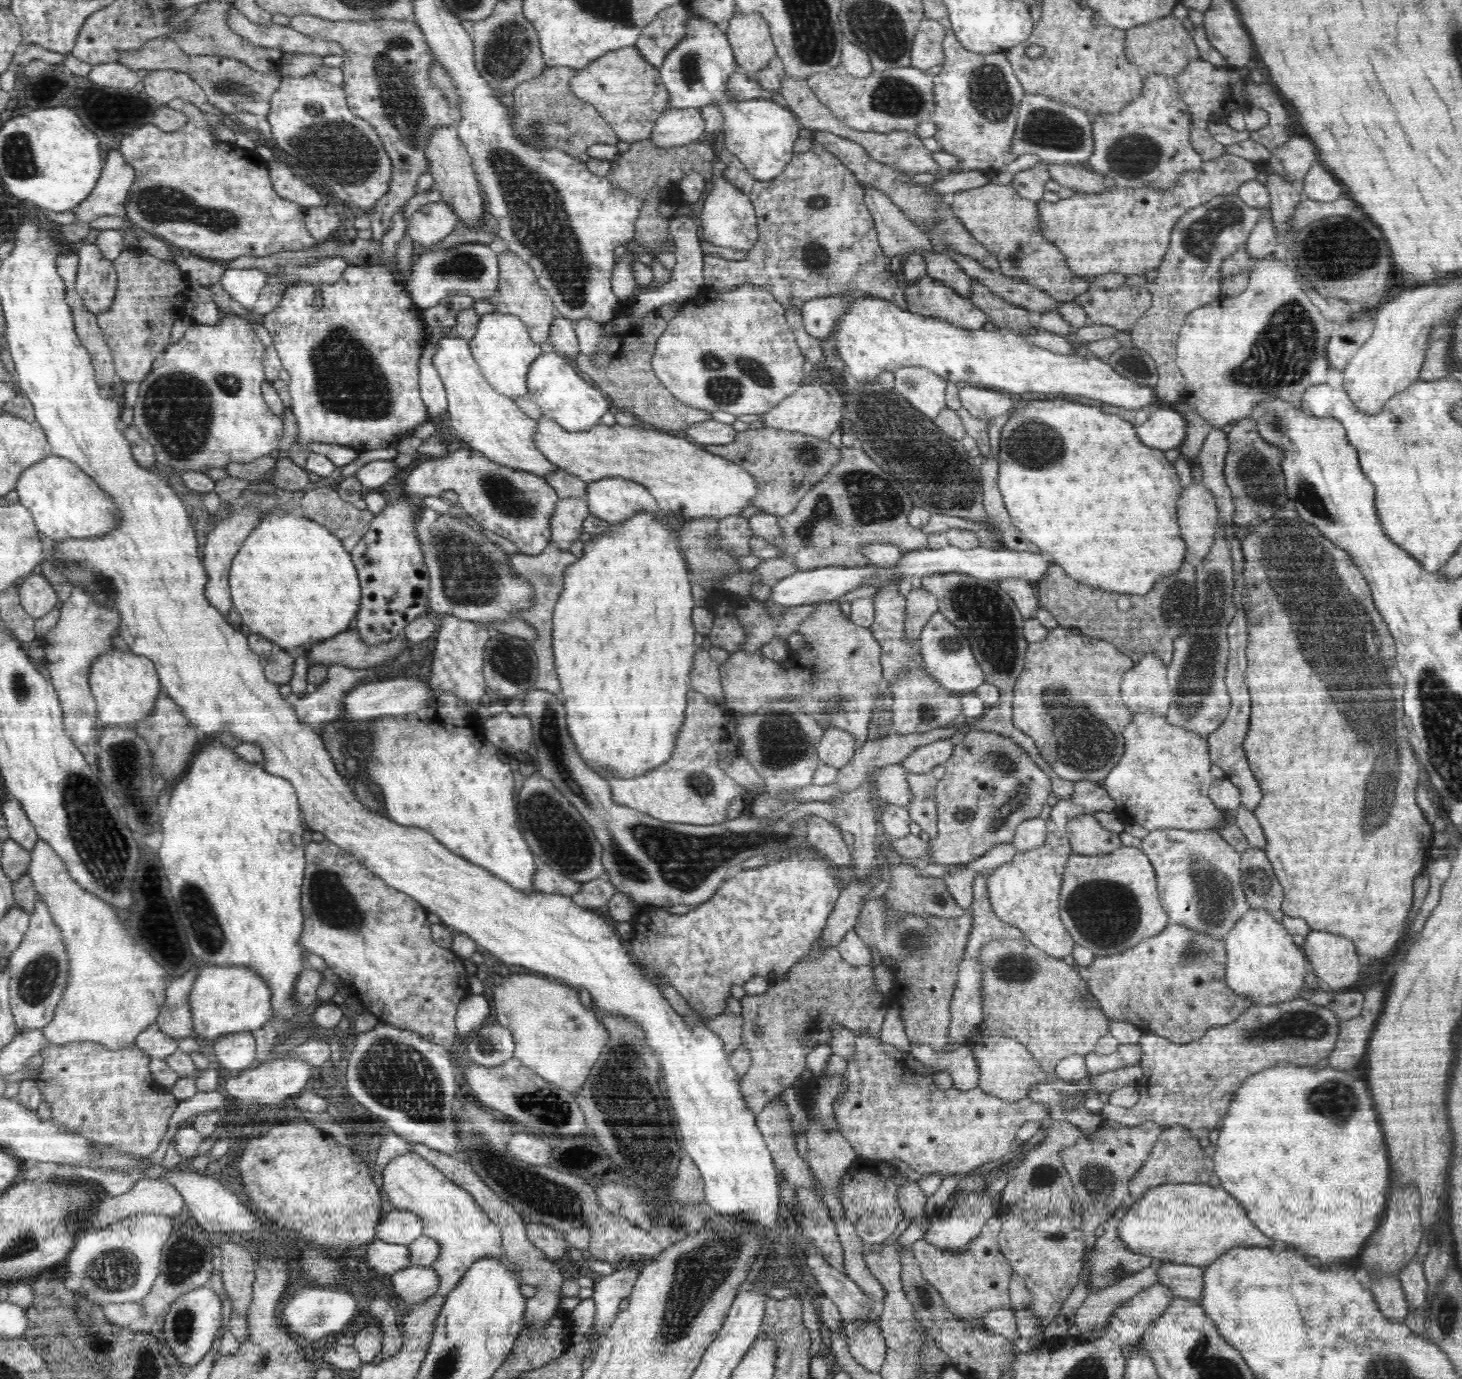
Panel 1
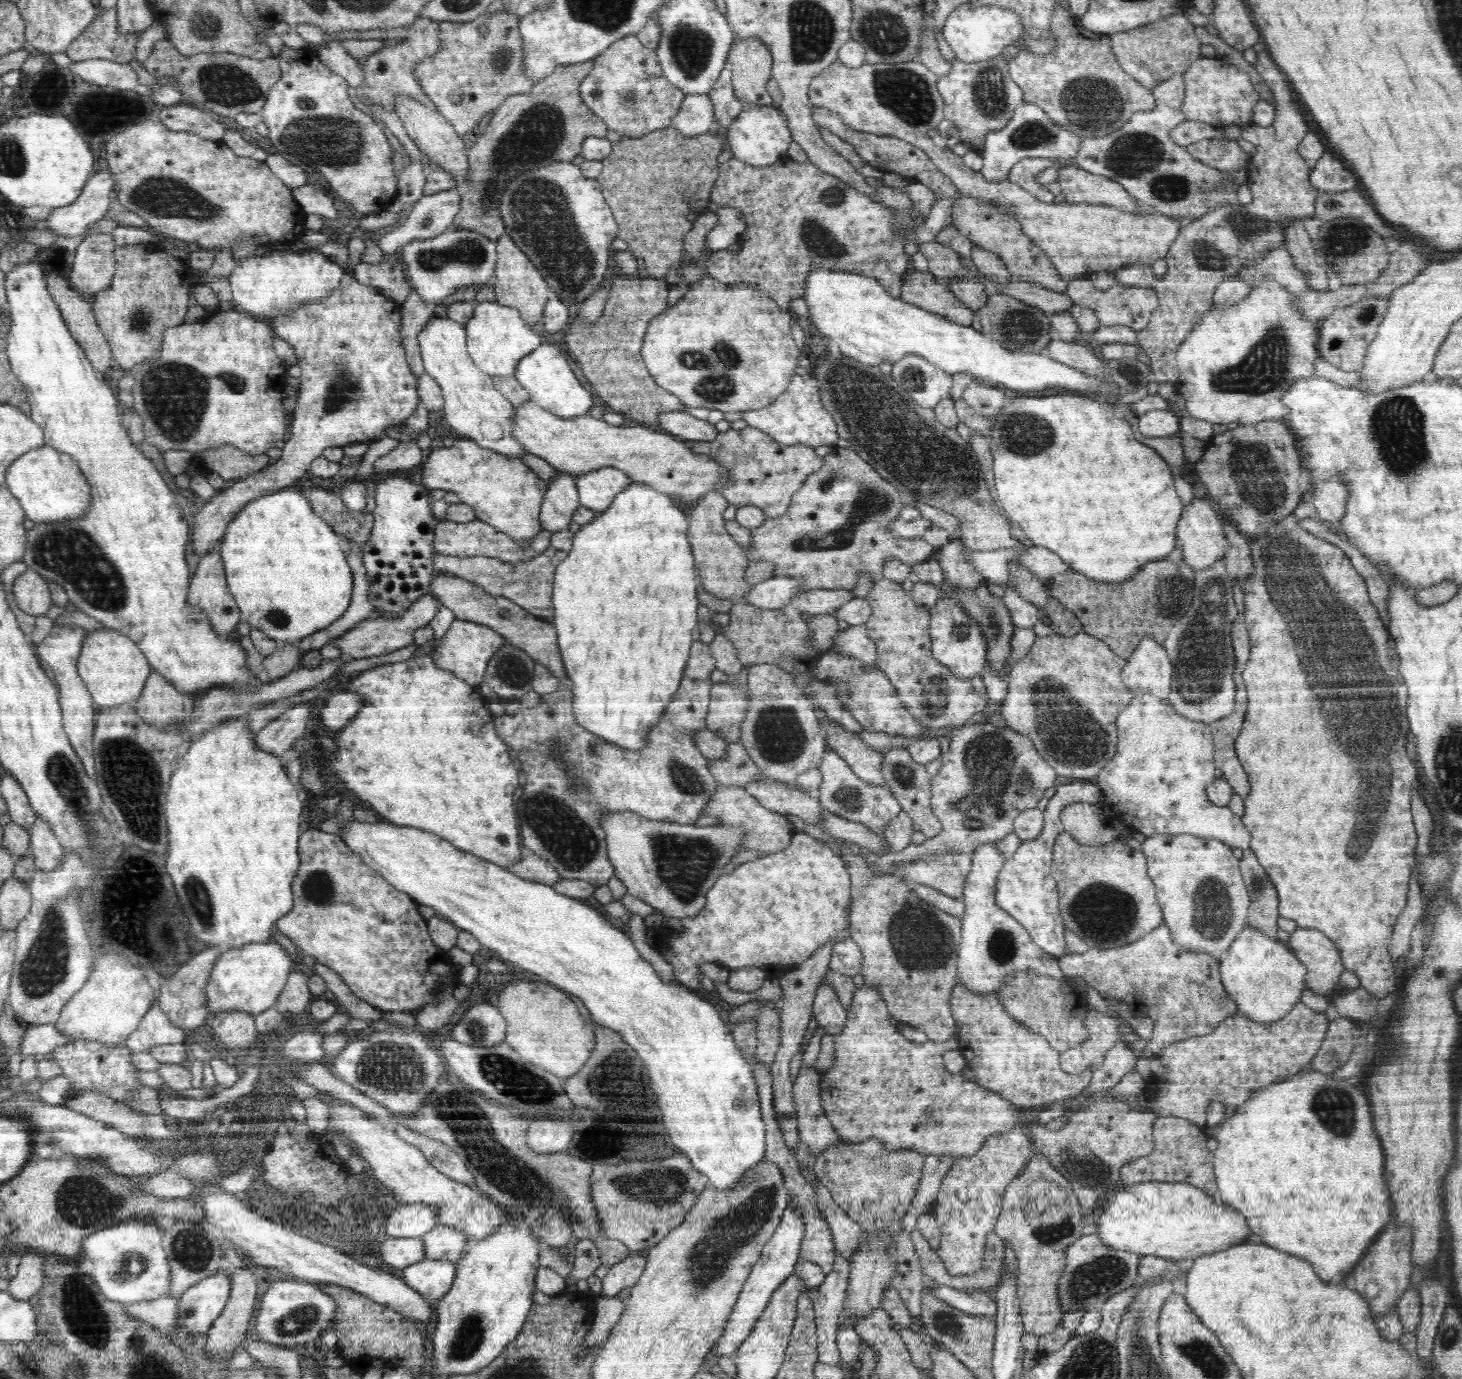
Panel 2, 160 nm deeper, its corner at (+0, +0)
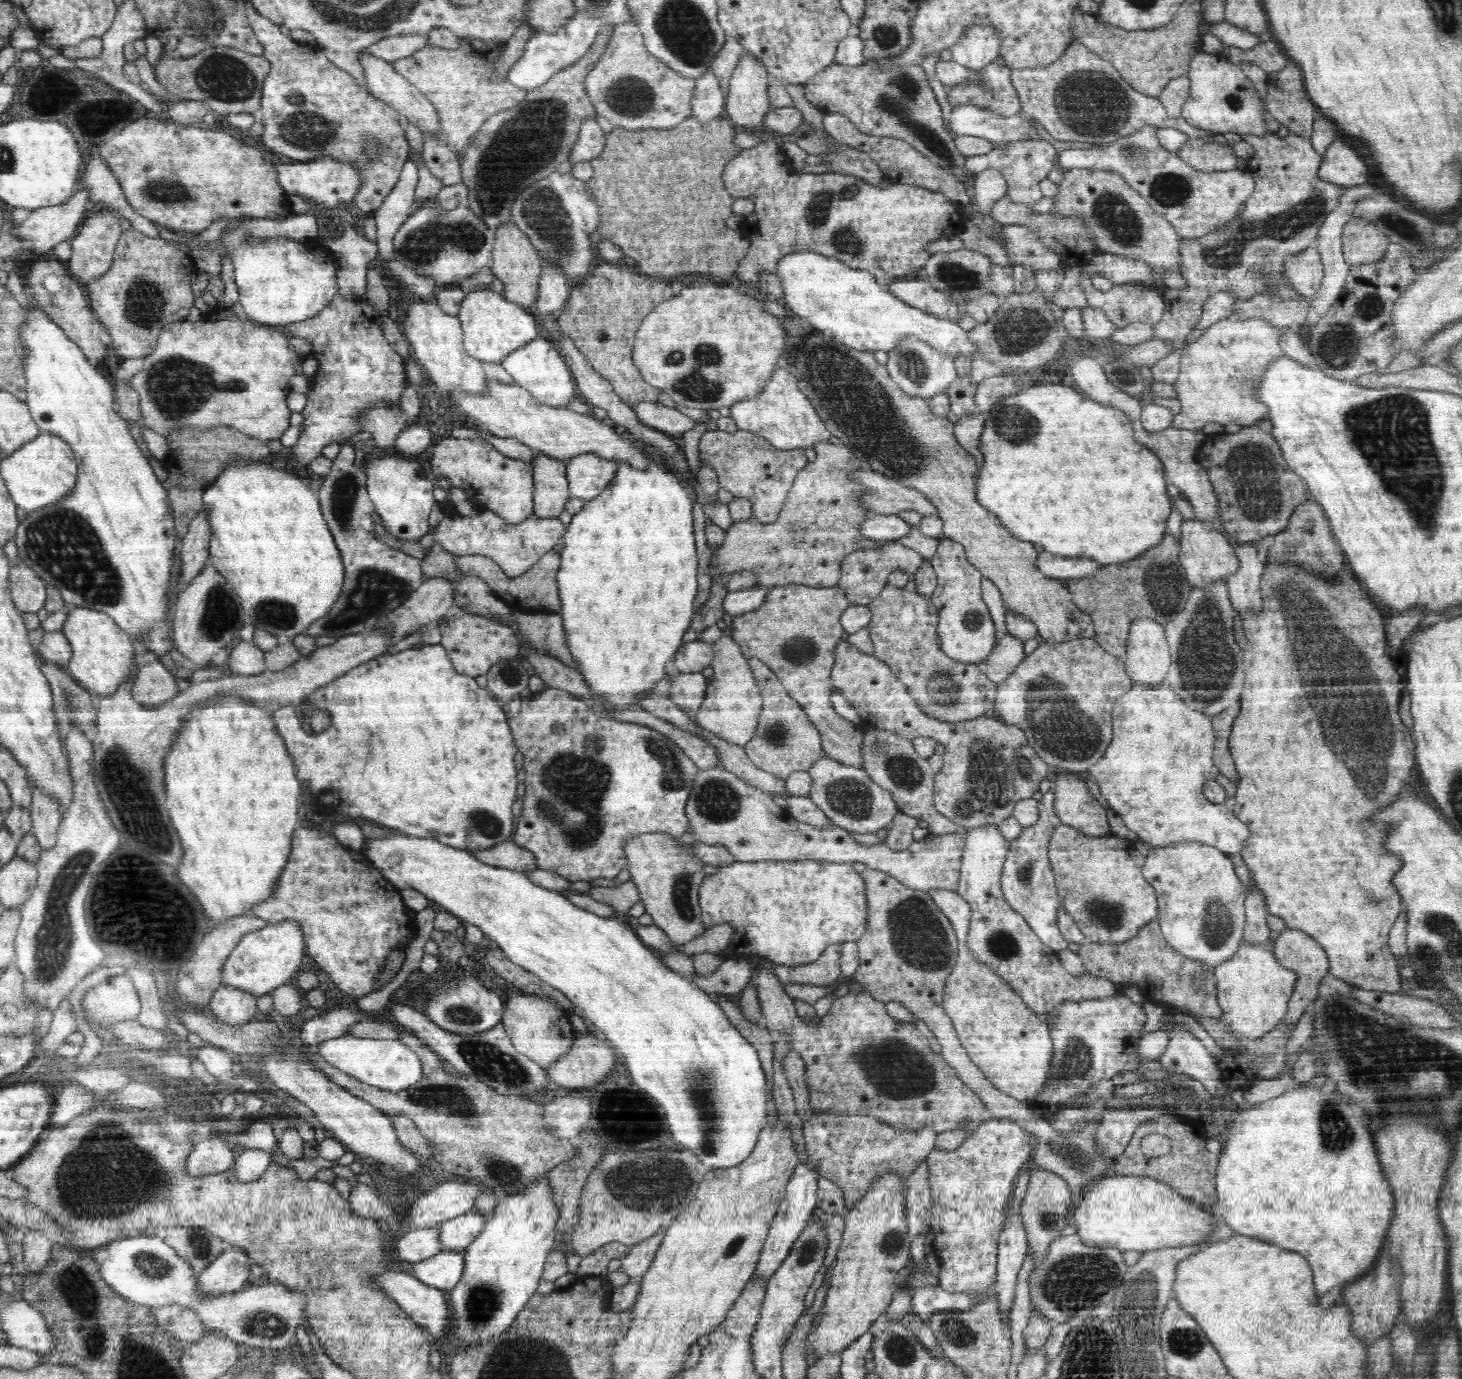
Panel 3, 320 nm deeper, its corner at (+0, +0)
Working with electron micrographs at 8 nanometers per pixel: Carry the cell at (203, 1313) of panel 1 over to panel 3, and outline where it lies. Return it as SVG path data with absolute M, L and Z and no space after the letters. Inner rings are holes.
M229 1245L213 1263L197 1275L197 1296L206 1300L240 1291L248 1285L248 1278L252 1276L250 1265L248 1253L241 1252L239 1247Z

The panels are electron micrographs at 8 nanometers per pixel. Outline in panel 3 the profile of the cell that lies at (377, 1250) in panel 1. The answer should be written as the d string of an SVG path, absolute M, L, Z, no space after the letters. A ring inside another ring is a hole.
M442 1223L428 1228L410 1230L397 1242L398 1260L412 1263L430 1258L443 1250L440 1243Z

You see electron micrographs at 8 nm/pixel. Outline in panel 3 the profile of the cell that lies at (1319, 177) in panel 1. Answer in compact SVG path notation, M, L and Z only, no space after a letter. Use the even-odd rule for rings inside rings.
M1337 138L1326 150L1321 160L1318 177L1325 184L1340 185L1343 188L1371 182L1367 162L1360 158L1352 144Z

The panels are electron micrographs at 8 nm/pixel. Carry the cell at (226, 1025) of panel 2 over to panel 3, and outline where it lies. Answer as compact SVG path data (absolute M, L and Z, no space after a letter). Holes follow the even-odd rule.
M221 986L212 995L207 1009L220 1021L232 1025L251 1021L257 1010L257 998L246 992Z

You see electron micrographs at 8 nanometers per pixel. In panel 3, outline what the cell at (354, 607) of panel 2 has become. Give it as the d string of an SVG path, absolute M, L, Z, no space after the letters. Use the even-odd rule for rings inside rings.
M342 444L341 451L334 458L330 472L325 475L322 487L320 488L318 500L324 520L327 522L335 543L339 547L343 557L344 574L346 574L342 593L338 601L332 605L330 612L326 613L318 621L312 623L304 632L312 638L332 637L344 638L354 634L370 632L376 628L380 620L386 619L398 606L402 606L410 595L423 583L420 560L408 554L386 546L376 539L374 535L374 512L375 506L371 502L367 492L367 474L364 473L358 464L354 463L354 447Z

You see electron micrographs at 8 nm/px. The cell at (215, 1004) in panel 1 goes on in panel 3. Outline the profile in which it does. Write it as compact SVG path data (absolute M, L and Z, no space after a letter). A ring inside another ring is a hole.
M266 923L266 926L245 934L232 949L221 970L221 983L228 989L236 989L258 998L290 983L291 978L305 968L306 961L304 940L297 924Z

